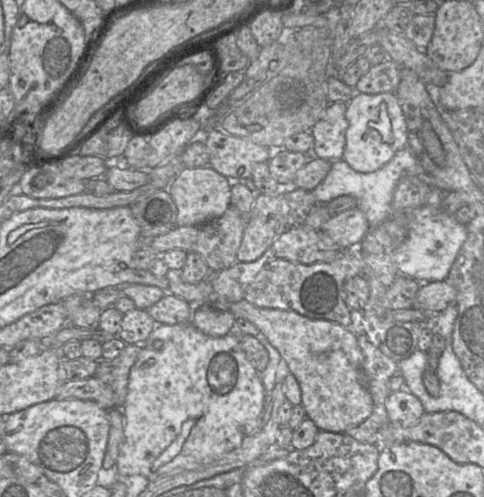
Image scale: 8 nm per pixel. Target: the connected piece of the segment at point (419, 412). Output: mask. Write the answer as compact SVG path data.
M406 388L391 392L385 406L389 421L402 426L414 425L425 412L421 401Z

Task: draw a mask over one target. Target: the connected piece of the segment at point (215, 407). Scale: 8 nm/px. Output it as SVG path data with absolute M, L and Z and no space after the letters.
M190 322L176 325L157 324L148 339L138 345L142 345L142 348L130 369L127 394L121 408L124 415L124 442L115 463L115 470L119 475L139 474L153 481L159 477L171 476L201 467L238 448L242 440L258 427L266 394L260 380L260 373L247 360L235 335L228 333L221 337L210 337L199 331Z

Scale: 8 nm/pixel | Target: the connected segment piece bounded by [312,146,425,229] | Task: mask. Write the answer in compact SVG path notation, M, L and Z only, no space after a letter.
M407 146L399 150L387 164L371 173L357 172L346 161L336 160L332 162L331 169L325 179L312 190L312 193L317 203L325 204L340 196L355 197L357 208L365 214L371 229L378 226L389 216L394 190L400 179L413 175L425 175L425 170Z

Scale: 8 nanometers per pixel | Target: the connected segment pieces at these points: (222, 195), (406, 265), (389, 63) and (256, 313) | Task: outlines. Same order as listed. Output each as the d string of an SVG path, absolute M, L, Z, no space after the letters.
M210 166L184 168L167 189L177 208L177 225L196 226L222 216L231 205L231 189L227 178Z
M433 186L426 205L415 217L414 226L404 242L395 250L393 261L401 275L420 282L443 281L447 278L456 256L467 238L467 227L460 224L454 215L445 213L441 201L445 192Z
M392 59L371 66L355 86L355 90L365 94L395 93L400 82L401 67Z
M242 299L229 305L235 318L244 318L254 324L275 347L285 361L289 372L297 380L301 392L301 406L306 417L319 431L342 433L365 421L372 413L373 399L361 372L362 351L357 335L336 322L325 319L311 319L291 310L260 308Z

